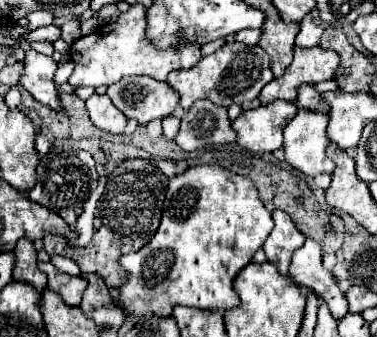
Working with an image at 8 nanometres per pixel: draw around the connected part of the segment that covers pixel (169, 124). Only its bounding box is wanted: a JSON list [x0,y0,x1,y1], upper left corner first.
[162,116,180,138]

